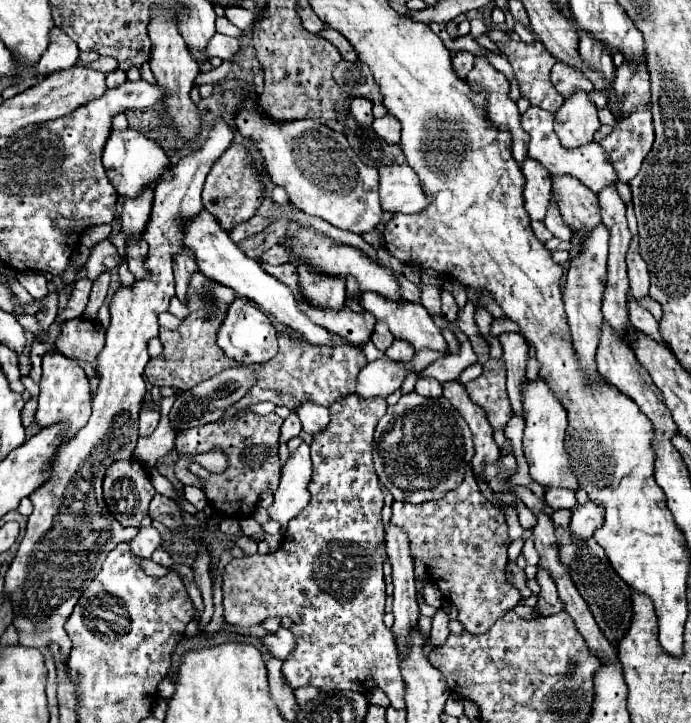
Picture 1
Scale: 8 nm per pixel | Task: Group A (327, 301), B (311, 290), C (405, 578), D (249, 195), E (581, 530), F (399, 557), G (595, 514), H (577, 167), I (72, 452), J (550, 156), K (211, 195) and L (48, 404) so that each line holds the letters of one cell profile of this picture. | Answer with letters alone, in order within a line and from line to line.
A B
C F
D K
E G
H J
I
L

